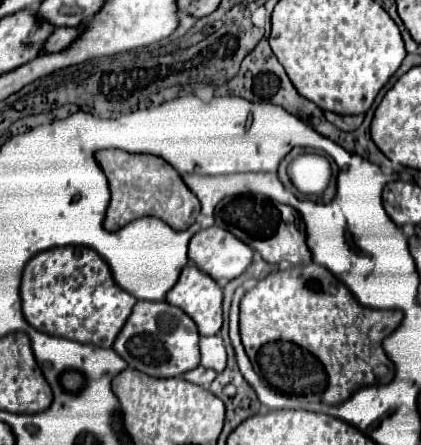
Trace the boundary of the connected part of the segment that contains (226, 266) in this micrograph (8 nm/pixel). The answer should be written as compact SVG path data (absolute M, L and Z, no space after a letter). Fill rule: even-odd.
M209 227L209 229L197 231L189 241L189 253L187 255L209 277L215 277L215 279L225 277L229 281L239 277L253 261L253 249L249 245L239 243L237 237L231 237L231 233L225 233L225 229L219 229L219 227Z

